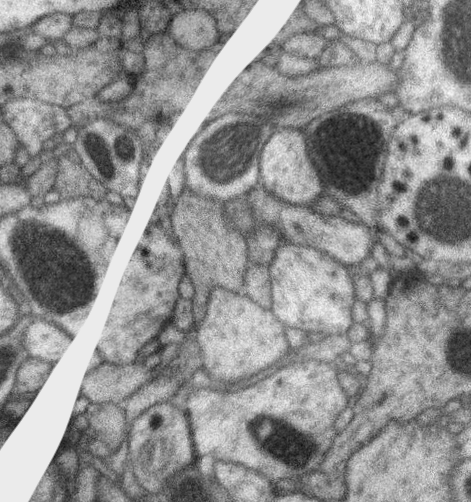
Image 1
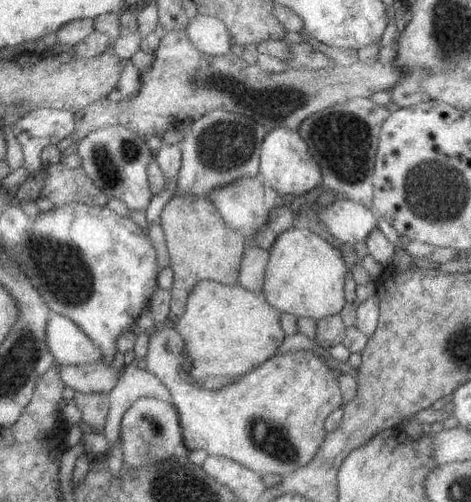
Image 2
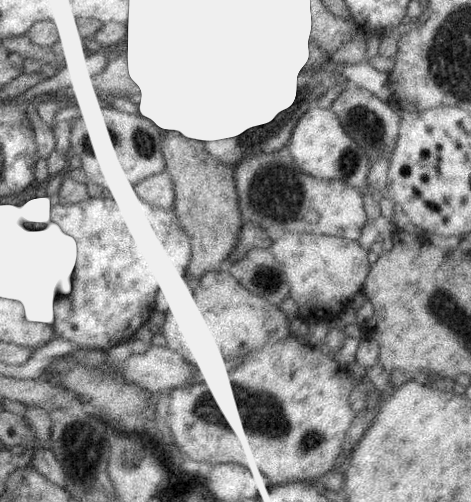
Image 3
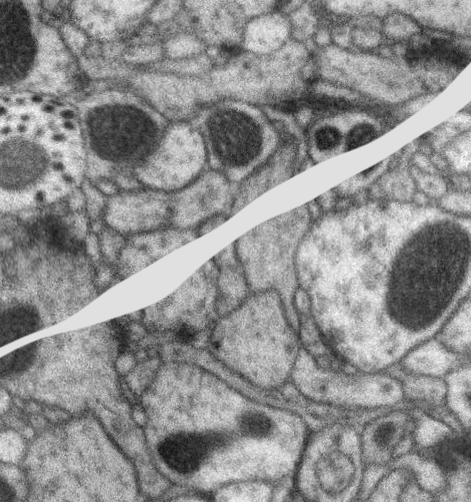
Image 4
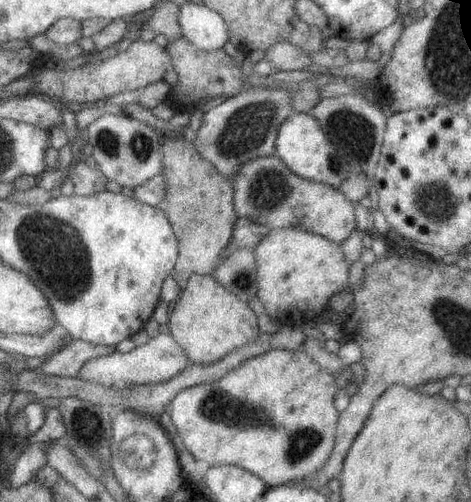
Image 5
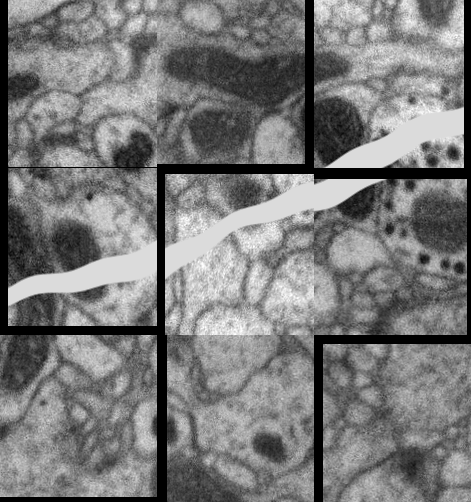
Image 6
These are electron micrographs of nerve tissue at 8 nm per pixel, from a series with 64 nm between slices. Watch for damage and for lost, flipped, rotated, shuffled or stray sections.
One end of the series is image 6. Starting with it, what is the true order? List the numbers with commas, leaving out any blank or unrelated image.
6, 2, 1, 4, 5, 3

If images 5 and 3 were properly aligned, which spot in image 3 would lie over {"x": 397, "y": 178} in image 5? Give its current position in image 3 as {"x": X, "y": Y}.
{"x": 408, "y": 169}

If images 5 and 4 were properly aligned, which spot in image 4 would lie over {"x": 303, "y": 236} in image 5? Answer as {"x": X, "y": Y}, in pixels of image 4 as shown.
{"x": 164, "y": 234}

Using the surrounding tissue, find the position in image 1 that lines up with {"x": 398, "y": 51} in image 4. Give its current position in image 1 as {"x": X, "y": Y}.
{"x": 51, "y": 50}

